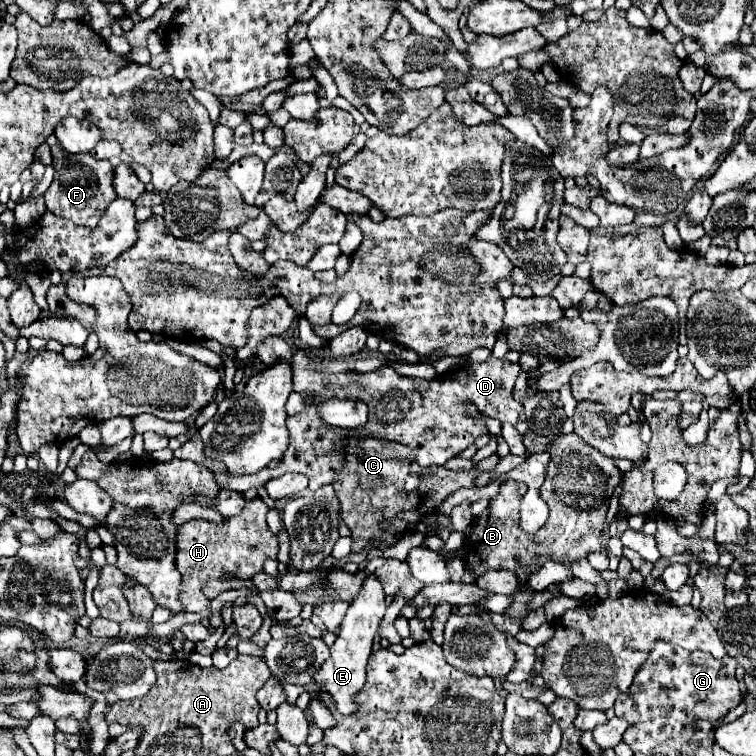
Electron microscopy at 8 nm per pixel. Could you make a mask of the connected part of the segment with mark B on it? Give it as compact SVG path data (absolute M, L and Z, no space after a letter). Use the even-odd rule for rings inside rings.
M574 433L556 437L556 441L550 447L550 455L552 455L552 459L550 459L550 465L552 465L550 479L546 479L544 487L542 487L542 499L550 507L550 517L548 517L546 525L540 527L534 535L528 535L518 527L520 525L520 521L518 521L518 509L520 507L518 505L520 505L520 499L526 493L526 485L518 483L518 481L504 481L502 487L500 487L498 497L494 497L490 501L490 507L474 521L472 533L464 541L464 543L468 543L468 547L466 547L466 567L476 567L476 575L480 575L480 571L484 571L484 569L512 569L512 571L516 571L518 581L526 591L512 595L514 605L506 613L510 617L518 617L518 619L524 619L528 615L526 613L526 603L534 597L534 591L526 585L528 573L522 569L522 565L532 565L532 557L538 557L540 561L546 561L552 555L556 561L578 561L578 559L586 559L588 551L602 551L604 545L600 543L600 531L602 531L602 525L604 525L604 519L606 519L608 499L610 499L614 487L620 483L620 471L616 469L612 459L602 457L602 453L598 453L596 449L590 449L588 443L578 439L578 435L574 435Z

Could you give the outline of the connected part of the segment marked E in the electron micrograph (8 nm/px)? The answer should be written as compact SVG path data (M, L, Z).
M374 577L366 579L360 595L350 603L346 617L342 619L342 631L336 637L334 645L330 647L330 659L314 675L314 683L332 697L332 703L340 715L352 715L360 707L356 703L356 695L362 691L362 687L366 683L366 663L372 653L372 645L374 645L374 637L378 633L380 621L386 613L384 599L386 599L386 595L382 591L380 581Z

